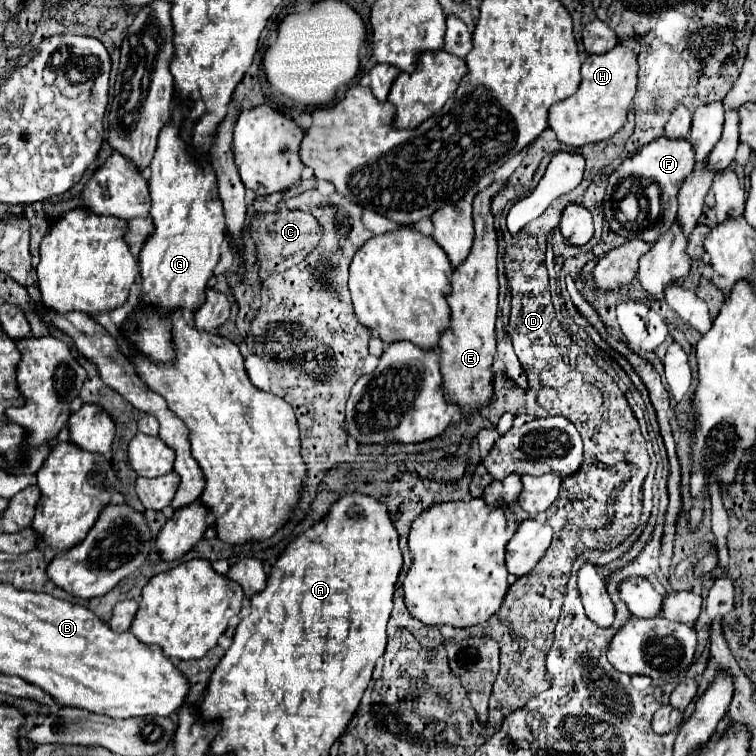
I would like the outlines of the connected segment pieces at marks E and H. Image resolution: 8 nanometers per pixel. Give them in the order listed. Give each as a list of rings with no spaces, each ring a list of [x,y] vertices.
[[[494,181],[474,197],[474,243],[468,257],[452,273],[452,289],[446,295],[450,305],[450,325],[440,333],[442,361],[440,369],[444,375],[444,391],[450,401],[458,403],[464,413],[472,413],[470,407],[486,405],[492,397],[492,359],[496,351],[494,321],[498,307],[498,279],[496,279],[496,229],[494,215],[490,211],[492,199],[506,187],[506,181]]]
[[[614,47],[604,55],[588,55],[582,63],[582,83],[578,91],[558,101],[548,111],[548,125],[556,133],[560,143],[570,147],[582,147],[586,143],[598,143],[610,139],[626,121],[632,97],[636,93],[636,55],[628,47]]]

